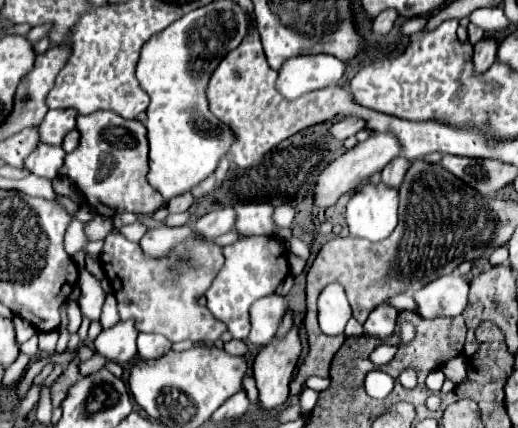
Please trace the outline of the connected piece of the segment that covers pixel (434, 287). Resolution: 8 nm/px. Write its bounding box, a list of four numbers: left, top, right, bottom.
[414,274,468,318]

